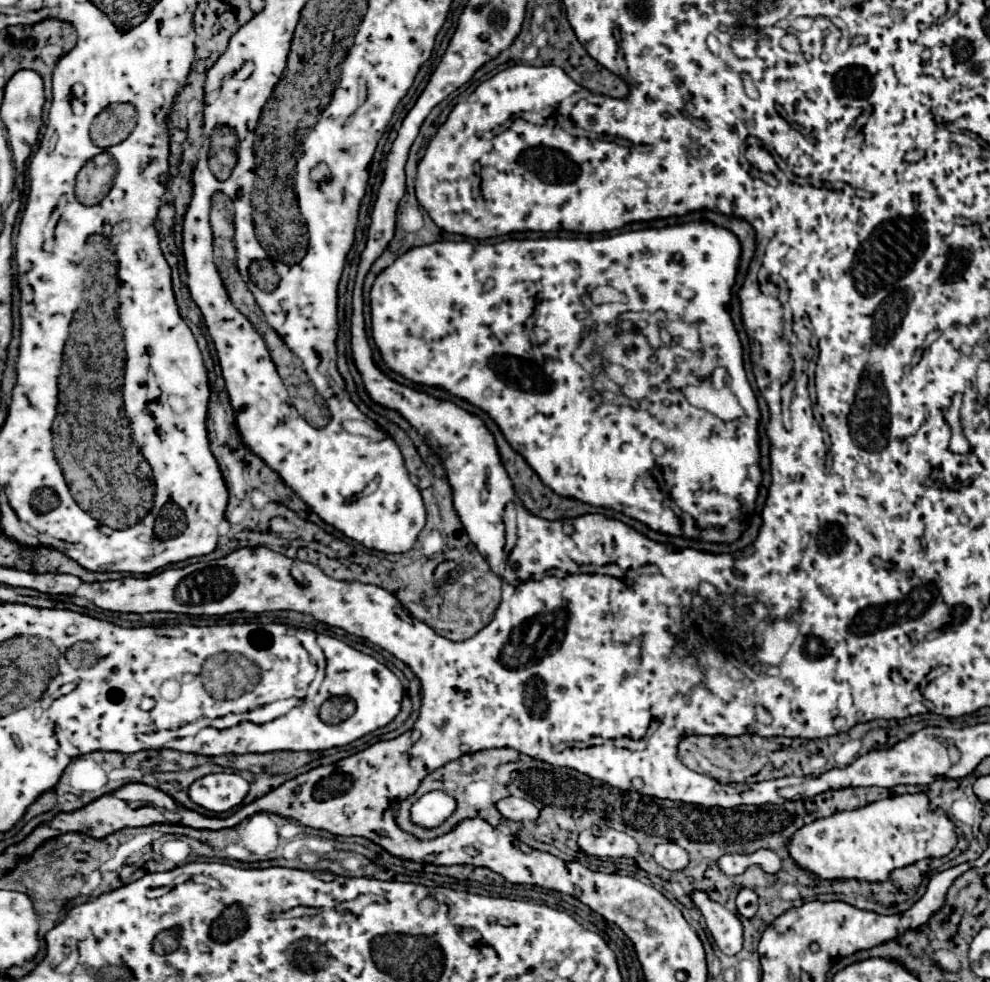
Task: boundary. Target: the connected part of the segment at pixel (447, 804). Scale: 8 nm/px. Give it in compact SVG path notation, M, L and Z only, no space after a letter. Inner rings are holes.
M431 791L411 805L411 823L423 829L435 829L443 825L453 815L455 809L457 809L455 797L443 791Z

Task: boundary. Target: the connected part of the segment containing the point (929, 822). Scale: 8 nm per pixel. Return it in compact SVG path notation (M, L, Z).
M905 793L875 801L871 805L865 805L863 809L835 813L831 817L823 817L809 825L803 825L803 829L795 831L795 835L789 841L789 855L801 869L813 873L821 881L857 879L867 883L885 883L895 869L903 869L921 859L941 859L949 855L955 847L955 823L945 813L937 815L925 793Z

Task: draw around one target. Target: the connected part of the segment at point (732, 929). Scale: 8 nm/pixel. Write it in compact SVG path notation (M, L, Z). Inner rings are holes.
M694 891L691 900L700 909L717 947L725 955L737 955L743 947L743 923L739 915L711 901L703 891Z

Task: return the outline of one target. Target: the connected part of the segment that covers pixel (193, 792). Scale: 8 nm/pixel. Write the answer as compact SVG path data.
M213 773L191 783L187 793L199 807L223 813L237 807L247 797L249 783L237 773Z

